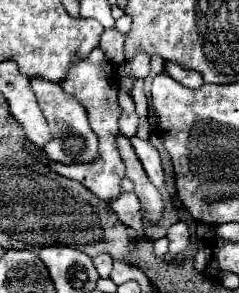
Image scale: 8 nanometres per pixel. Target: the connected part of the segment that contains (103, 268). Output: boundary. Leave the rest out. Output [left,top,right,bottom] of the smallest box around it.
[93,253,113,277]

